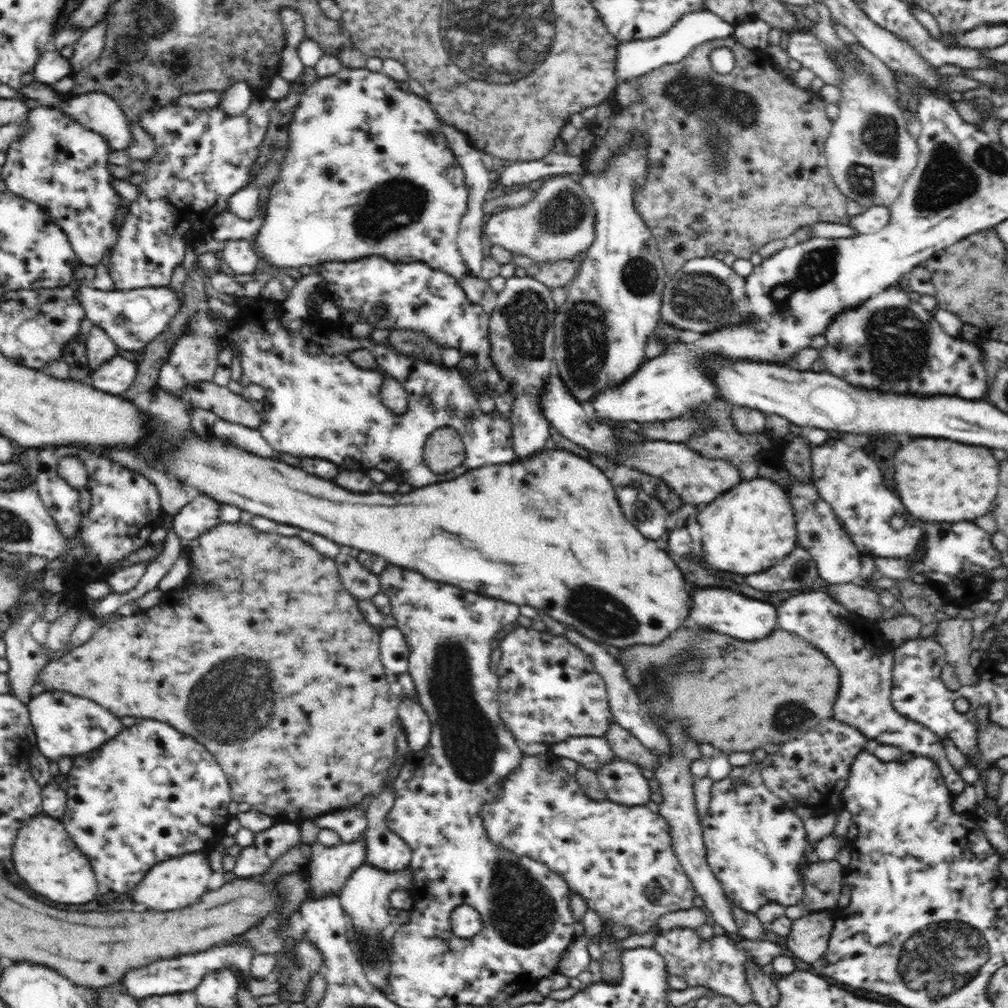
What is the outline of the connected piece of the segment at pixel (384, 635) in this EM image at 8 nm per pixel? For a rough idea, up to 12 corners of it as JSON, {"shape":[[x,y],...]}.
{"shape":[[397,627],[380,630],[385,668],[407,672],[409,648]]}

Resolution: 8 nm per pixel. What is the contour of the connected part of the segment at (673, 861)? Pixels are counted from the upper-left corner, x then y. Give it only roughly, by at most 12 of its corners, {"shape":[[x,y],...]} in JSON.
{"shape":[[524,755],[480,817],[607,927],[697,892],[648,806]]}

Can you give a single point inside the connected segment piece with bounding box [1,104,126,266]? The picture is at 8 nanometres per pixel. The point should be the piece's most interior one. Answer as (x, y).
(61, 166)

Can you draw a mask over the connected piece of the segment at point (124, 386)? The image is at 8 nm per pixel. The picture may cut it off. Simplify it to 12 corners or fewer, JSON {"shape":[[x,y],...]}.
{"shape":[[117,354],[90,373],[101,392],[129,390],[139,365]]}

